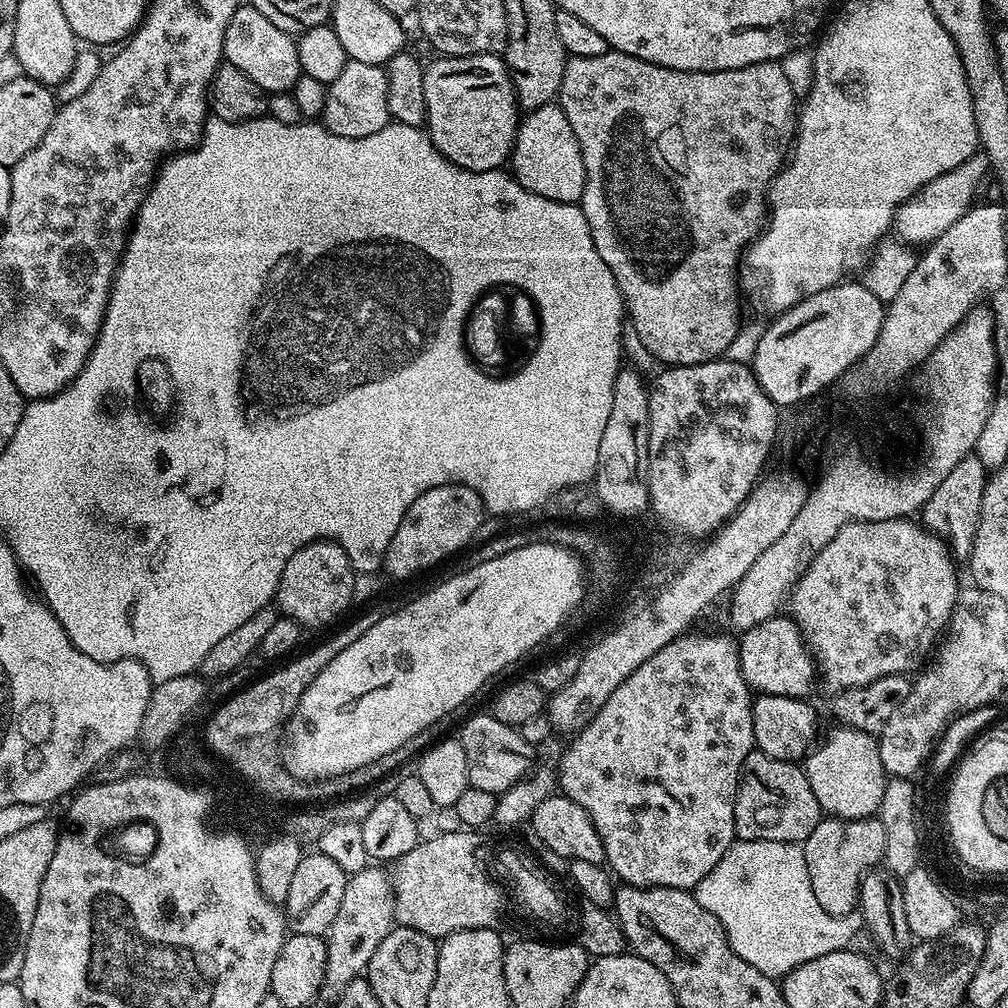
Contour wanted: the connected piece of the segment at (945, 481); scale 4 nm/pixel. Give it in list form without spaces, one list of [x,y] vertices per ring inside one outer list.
[[[970,454],[942,478],[938,490],[930,494],[922,509],[922,523],[929,532],[935,532],[957,557],[967,558],[972,555],[974,538],[982,514],[984,488],[988,484],[989,469],[975,454]]]

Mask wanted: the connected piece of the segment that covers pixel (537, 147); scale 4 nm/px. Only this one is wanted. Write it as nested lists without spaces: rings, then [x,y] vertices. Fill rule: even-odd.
[[[553,102],[546,106],[538,106],[521,119],[516,129],[516,141],[512,147],[511,164],[511,175],[515,176],[517,182],[526,190],[530,190],[542,198],[550,198],[550,202],[580,203],[586,186],[586,170],[582,162],[582,150],[578,146],[578,138],[574,134],[574,129],[570,126],[570,118],[566,118],[559,103]]]

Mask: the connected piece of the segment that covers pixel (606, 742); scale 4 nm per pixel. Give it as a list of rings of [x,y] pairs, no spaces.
[[[685,634],[679,636],[674,642],[662,646],[662,650],[658,650],[658,654],[654,654],[654,658],[642,662],[642,666],[638,666],[638,670],[634,670],[634,674],[630,674],[630,678],[626,678],[626,682],[622,682],[622,686],[618,686],[618,690],[614,690],[614,694],[610,694],[610,698],[606,698],[602,710],[598,710],[598,714],[592,721],[569,739],[572,741],[569,742],[568,749],[565,750],[564,757],[560,760],[560,768],[558,767],[559,791],[563,793],[563,795],[570,797],[574,802],[578,802],[578,806],[582,806],[582,810],[586,810],[586,814],[590,814],[590,818],[594,822],[594,830],[598,830],[598,838],[602,838],[604,858],[612,876],[615,877],[617,881],[633,884],[639,888],[682,888],[685,890],[694,890],[700,885],[702,878],[706,878],[706,874],[710,874],[710,870],[714,870],[714,866],[718,866],[718,862],[724,857],[726,850],[731,848],[736,840],[736,827],[734,826],[736,786],[740,783],[740,772],[744,769],[746,758],[754,751],[756,742],[754,738],[754,726],[752,725],[752,701],[754,696],[747,682],[744,680],[744,675],[740,673],[740,649],[735,639],[731,640],[728,636],[692,635],[693,634]]]

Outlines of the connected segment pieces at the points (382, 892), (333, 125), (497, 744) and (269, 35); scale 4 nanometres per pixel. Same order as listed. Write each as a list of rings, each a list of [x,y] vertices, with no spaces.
[[[369,866],[349,875],[337,917],[326,933],[326,974],[317,999],[328,1006],[335,1005],[346,986],[365,973],[374,951],[378,950],[383,938],[395,925],[394,884],[389,873],[387,876],[380,868],[383,867]]]
[[[349,60],[348,65],[334,78],[334,82],[328,85],[326,94],[326,106],[322,123],[330,134],[338,134],[342,138],[366,138],[366,134],[378,134],[390,122],[388,115],[388,74],[379,64],[367,64],[357,60]]]
[[[490,714],[471,716],[469,715],[458,728],[460,745],[462,750],[466,750],[469,785],[478,790],[502,794],[532,771],[532,759],[535,758],[537,749],[530,742],[526,742],[526,738],[522,738],[519,730],[506,726],[506,722],[498,722],[498,718]]]
[[[242,6],[230,18],[230,26],[226,26],[224,39],[224,60],[238,66],[242,74],[247,74],[262,86],[265,92],[291,92],[296,79],[302,75],[298,62],[298,50],[293,33],[278,30],[270,18],[258,14],[251,6]]]

